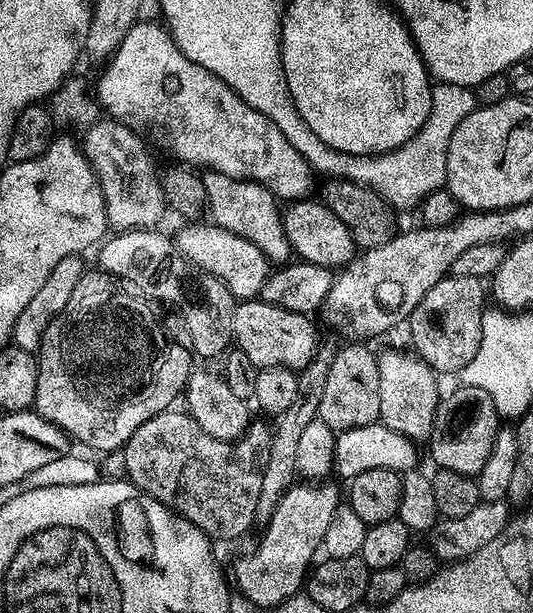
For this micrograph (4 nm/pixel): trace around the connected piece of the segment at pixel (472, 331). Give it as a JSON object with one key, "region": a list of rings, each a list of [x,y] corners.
{"region":[[[447,275],[442,281],[435,283],[435,287],[431,287],[431,291],[427,291],[427,295],[423,295],[423,299],[419,299],[415,311],[411,311],[407,325],[409,325],[409,341],[413,344],[412,352],[433,368],[434,373],[438,375],[460,374],[461,369],[467,367],[467,363],[471,363],[471,359],[475,359],[475,351],[479,347],[481,338],[481,314],[487,308],[487,302],[485,302],[487,289],[486,286],[484,289],[481,285],[484,284],[482,278],[479,277]]]}

